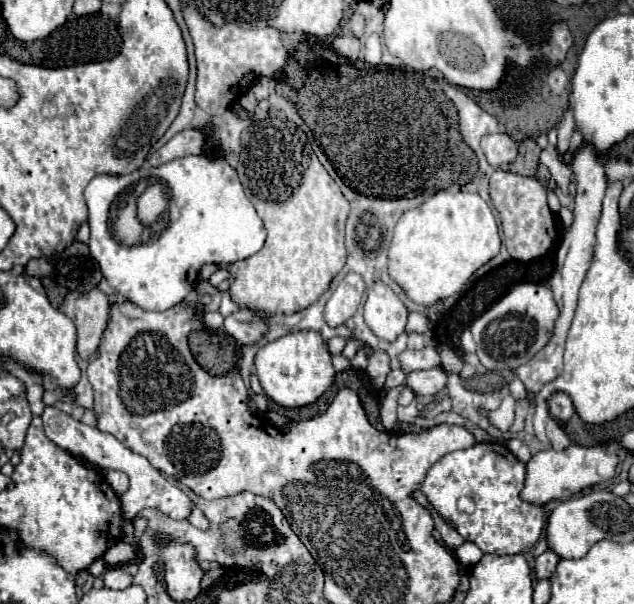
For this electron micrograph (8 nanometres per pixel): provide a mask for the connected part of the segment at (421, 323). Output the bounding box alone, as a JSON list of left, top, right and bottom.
[406,312,430,334]

